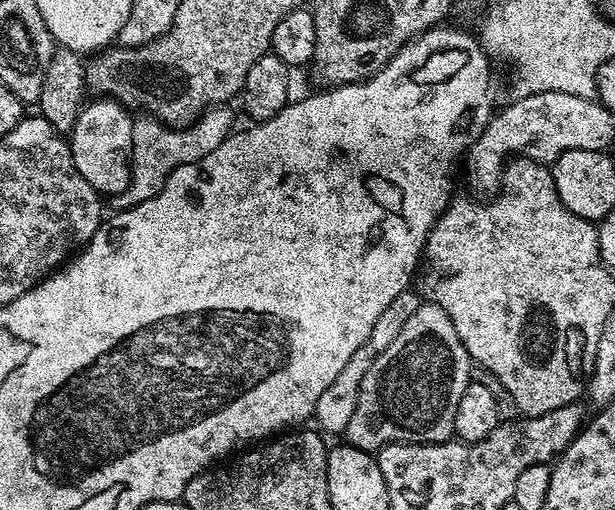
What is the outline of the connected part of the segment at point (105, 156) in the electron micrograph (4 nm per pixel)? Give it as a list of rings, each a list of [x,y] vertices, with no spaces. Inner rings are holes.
[[[101,97],[93,102],[97,103],[90,102],[79,113],[68,144],[75,169],[79,169],[79,177],[83,177],[83,181],[87,181],[87,185],[94,187],[102,196],[112,197],[123,193],[129,184],[134,116],[111,98]]]

